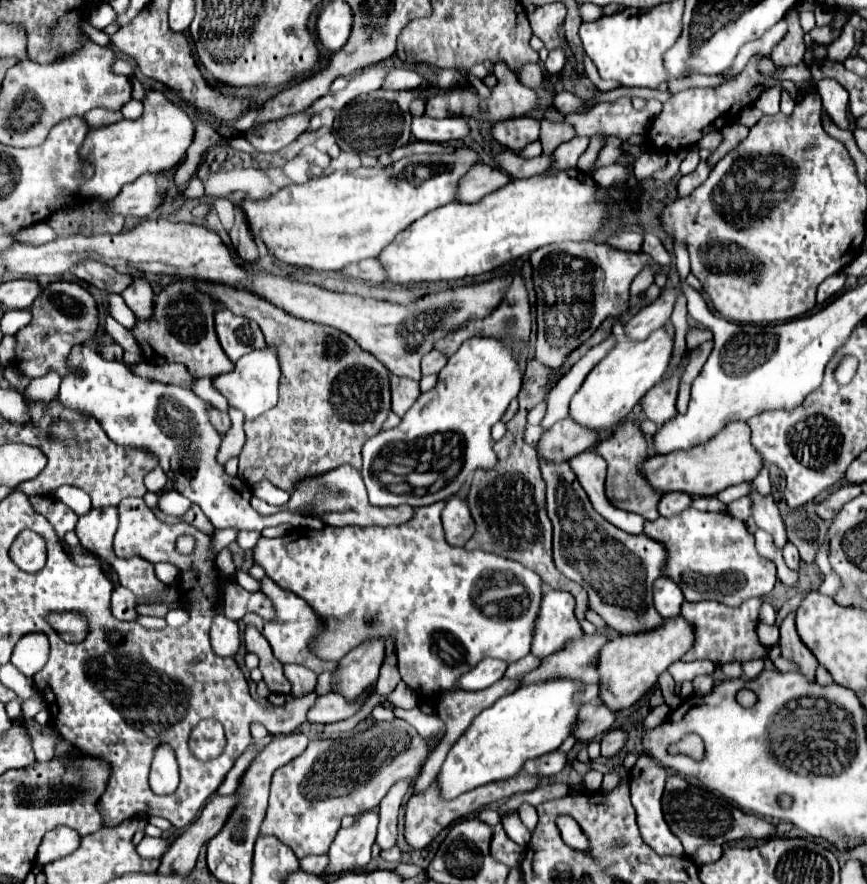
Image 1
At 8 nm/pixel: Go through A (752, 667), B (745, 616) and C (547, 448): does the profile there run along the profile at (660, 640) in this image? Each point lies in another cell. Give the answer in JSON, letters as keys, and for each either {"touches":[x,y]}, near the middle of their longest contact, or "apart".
{"A":"apart","B":{"touches":[692,632]},"C":"apart"}

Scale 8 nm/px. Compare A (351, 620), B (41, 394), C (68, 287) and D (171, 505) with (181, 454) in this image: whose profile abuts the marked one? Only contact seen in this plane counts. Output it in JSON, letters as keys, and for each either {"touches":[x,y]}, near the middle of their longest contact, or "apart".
{"A":{"touches":[308,528]},"B":{"touches":[59,387]},"C":{"touches":[73,366]},"D":{"touches":[181,494]}}

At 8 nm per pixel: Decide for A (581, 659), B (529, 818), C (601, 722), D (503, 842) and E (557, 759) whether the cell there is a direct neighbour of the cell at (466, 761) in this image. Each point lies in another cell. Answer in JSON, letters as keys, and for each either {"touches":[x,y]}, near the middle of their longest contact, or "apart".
{"A":{"touches":[553,678]},"B":"apart","C":{"touches":[575,720]},"D":"apart","E":{"touches":[536,757]}}

